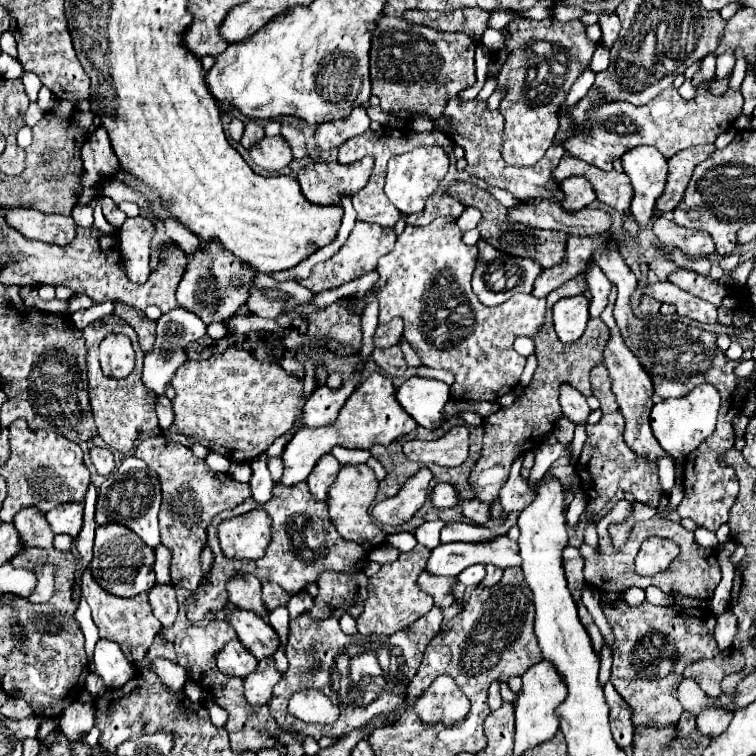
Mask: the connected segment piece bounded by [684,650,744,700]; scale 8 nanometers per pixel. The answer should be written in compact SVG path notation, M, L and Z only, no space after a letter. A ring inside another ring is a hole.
M726 650L712 660L698 660L696 664L688 664L686 670L684 670L684 676L696 680L700 684L700 688L712 700L716 700L722 694L720 682L726 676L740 672L742 668L744 668L742 652L740 650Z

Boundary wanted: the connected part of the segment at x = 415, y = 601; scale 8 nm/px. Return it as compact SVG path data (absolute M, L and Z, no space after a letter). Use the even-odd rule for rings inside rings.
M418 544L414 550L402 552L398 560L384 564L380 572L368 580L368 598L364 602L364 612L356 620L360 634L365 636L394 634L398 630L408 628L408 624L424 616L434 606L432 596L422 592L416 584L418 574L426 568L428 558L430 558L430 550Z

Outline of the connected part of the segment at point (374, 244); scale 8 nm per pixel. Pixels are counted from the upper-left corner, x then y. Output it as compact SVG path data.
M356 222L354 230L350 232L348 240L344 242L344 246L326 262L320 262L312 268L312 274L310 278L304 282L304 286L308 286L312 292L322 292L322 290L332 290L332 288L338 288L366 272L372 272L378 264L378 260L388 254L392 248L394 248L394 242L396 242L396 234L394 234L394 228L384 228L378 224L364 224L364 222Z

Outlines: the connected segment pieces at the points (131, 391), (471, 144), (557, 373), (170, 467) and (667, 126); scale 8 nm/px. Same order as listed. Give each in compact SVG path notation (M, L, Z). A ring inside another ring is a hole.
M104 316L102 320L98 320L98 322L90 324L88 328L84 328L84 340L86 340L86 348L88 348L90 406L92 406L92 414L94 414L96 426L98 426L98 434L110 448L126 454L126 452L130 452L134 448L134 442L140 438L142 432L152 432L158 426L158 418L156 418L156 410L154 410L156 394L152 394L142 384L140 374L136 374L136 372L132 372L130 376L126 376L122 380L114 380L114 378L108 378L108 376L102 374L102 368L100 368L100 362L98 362L98 346L110 332L122 332L132 340L138 368L142 368L144 354L138 348L138 336L136 336L134 328L128 326L124 320L120 322L118 316Z
M452 98L448 100L442 116L450 120L448 136L466 150L466 172L470 176L476 176L490 186L498 186L502 190L512 192L520 200L556 200L560 202L560 188L558 184L552 184L552 168L558 164L558 160L566 154L564 148L552 146L540 162L534 166L508 166L502 156L500 156L500 140L502 140L502 130L504 130L504 116L498 110L488 110L486 102L482 100L460 100Z
M581 273L572 278L570 282L562 284L554 292L546 296L548 300L548 314L546 314L546 324L536 336L536 358L538 358L538 368L532 378L532 382L526 386L524 396L516 398L516 402L510 408L500 408L498 412L490 414L484 420L484 446L482 446L482 456L472 472L474 480L470 482L472 488L476 490L476 498L482 502L494 502L498 498L498 490L504 486L504 480L508 480L510 464L516 460L516 456L522 456L524 452L538 448L544 442L544 436L554 430L556 420L560 418L560 386L566 382L574 386L578 392L584 396L592 396L592 386L590 386L590 370L598 364L604 362L602 350L606 342L610 340L610 330L604 322L590 322L588 330L584 336L572 344L562 344L558 338L550 338L550 328L553 326L552 307L560 299L582 294L586 286L586 274Z
M150 434L142 440L134 452L136 458L144 460L150 468L156 470L162 488L162 508L160 508L160 534L162 544L172 552L172 582L194 592L202 580L202 562L200 554L206 544L206 528L210 520L224 508L234 508L252 496L250 484L236 482L228 474L212 472L204 462L192 454L180 442L170 442L162 434ZM182 556L182 558L176 558Z
M706 86L696 90L692 100L684 100L676 88L666 88L646 106L632 106L628 102L604 102L594 106L594 94L600 94L598 88L592 88L572 110L572 136L564 142L564 148L578 160L584 160L600 170L612 168L612 158L622 156L624 152L648 144L656 146L664 158L672 158L684 148L698 144L712 144L718 138L718 132L726 132L742 112L742 94L740 90L728 90L724 96L716 98L708 92ZM590 120L590 132L586 124Z

